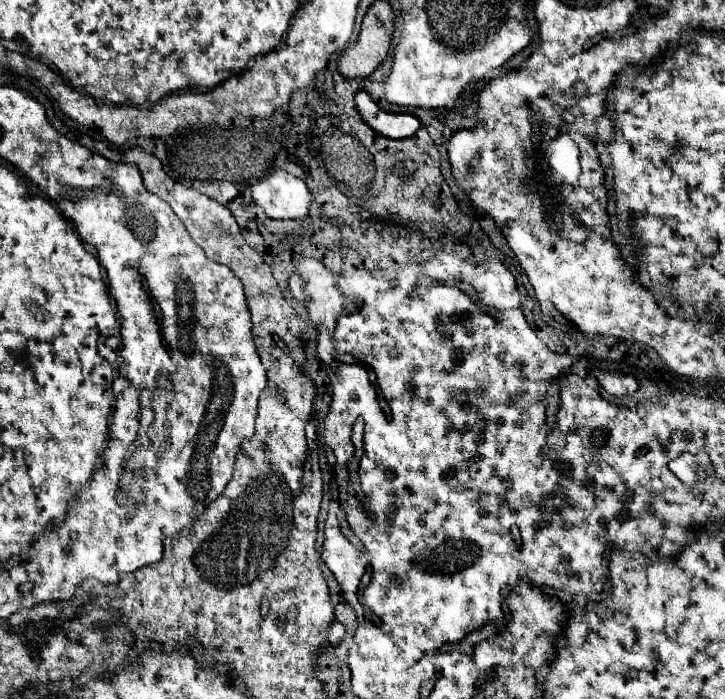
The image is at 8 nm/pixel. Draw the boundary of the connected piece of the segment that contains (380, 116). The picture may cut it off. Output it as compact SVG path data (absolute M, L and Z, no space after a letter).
M359 91L355 95L355 105L361 115L361 119L377 133L387 139L407 139L415 135L419 129L419 121L413 115L393 115L385 113L377 107L377 103L369 97L369 93Z

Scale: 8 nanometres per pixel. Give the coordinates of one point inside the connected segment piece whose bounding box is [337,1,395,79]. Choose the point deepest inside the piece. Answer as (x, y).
(363, 57)

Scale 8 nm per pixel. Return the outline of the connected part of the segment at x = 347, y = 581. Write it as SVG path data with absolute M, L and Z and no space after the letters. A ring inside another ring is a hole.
M330 511L325 522L325 540L321 559L335 575L337 583L341 585L345 599L349 603L357 601L357 589L361 583L361 577L367 569L367 557L363 551L359 551L351 541L342 533L336 513Z

